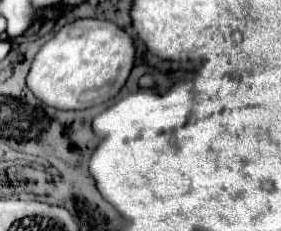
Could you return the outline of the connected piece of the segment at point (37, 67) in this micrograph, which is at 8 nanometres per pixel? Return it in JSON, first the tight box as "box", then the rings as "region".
{"box":[26,18,134,110],"region":[[[84,18],[62,26],[34,56],[26,84],[44,104],[58,110],[82,110],[114,98],[134,66],[132,38],[112,22]]]}

